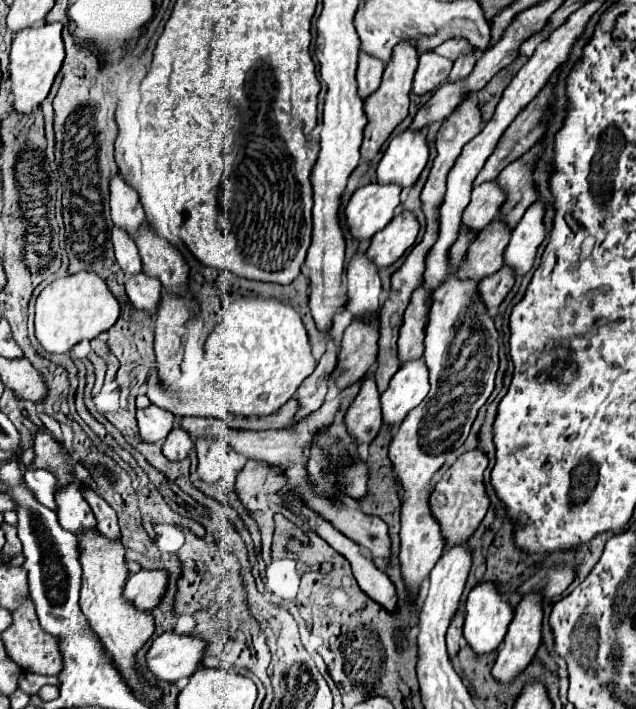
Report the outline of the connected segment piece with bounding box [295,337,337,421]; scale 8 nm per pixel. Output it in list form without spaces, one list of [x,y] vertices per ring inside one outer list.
[[[329,337],[325,355],[319,359],[315,371],[307,377],[307,381],[303,381],[303,385],[299,385],[295,393],[299,401],[299,411],[295,415],[295,421],[299,421],[301,417],[313,413],[315,409],[319,409],[319,405],[323,405],[327,395],[329,375],[333,373],[335,365],[337,365],[337,343],[333,341],[333,337]]]

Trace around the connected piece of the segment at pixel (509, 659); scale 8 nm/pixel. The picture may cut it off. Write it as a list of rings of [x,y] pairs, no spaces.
[[[539,593],[525,595],[523,601],[519,603],[519,607],[515,609],[515,617],[513,617],[509,631],[497,651],[497,659],[491,669],[491,675],[495,677],[495,681],[501,681],[501,685],[511,685],[517,679],[517,675],[523,673],[523,669],[531,663],[531,659],[535,657],[535,651],[541,643],[541,619],[543,619],[543,611],[541,611]]]

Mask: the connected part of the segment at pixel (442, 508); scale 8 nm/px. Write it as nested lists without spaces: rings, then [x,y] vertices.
[[[479,449],[467,451],[443,473],[443,477],[433,487],[429,505],[431,505],[431,513],[433,513],[435,521],[439,521],[439,525],[441,525],[441,535],[443,535],[445,547],[459,545],[459,541],[467,541],[475,533],[479,523],[483,521],[487,507],[489,507],[489,499],[487,499],[485,487],[483,487],[483,473],[485,473],[487,465],[489,465],[489,461],[483,455],[483,451],[479,451]]]

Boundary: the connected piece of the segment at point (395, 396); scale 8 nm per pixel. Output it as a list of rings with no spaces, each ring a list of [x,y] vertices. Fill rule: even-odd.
[[[423,359],[403,363],[393,375],[385,393],[381,393],[381,409],[385,425],[399,425],[411,409],[415,409],[429,391],[427,365]]]

